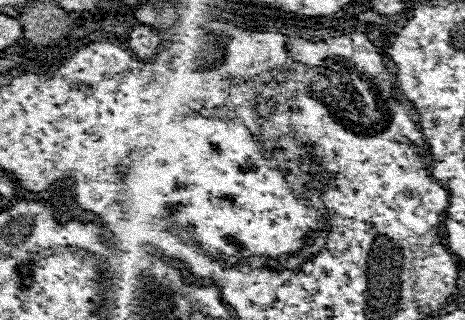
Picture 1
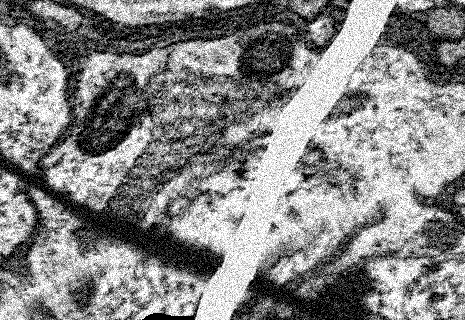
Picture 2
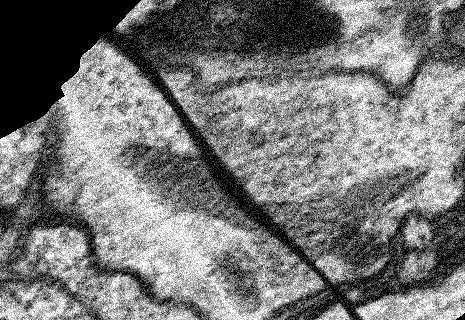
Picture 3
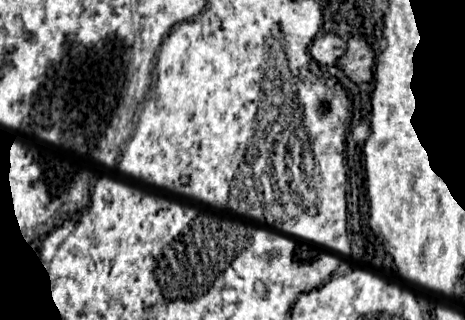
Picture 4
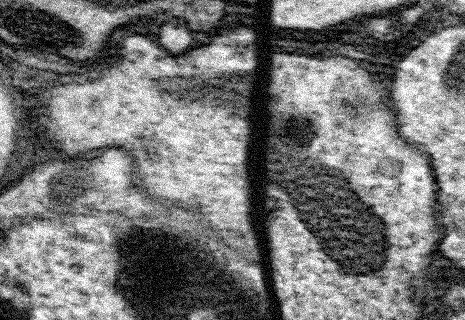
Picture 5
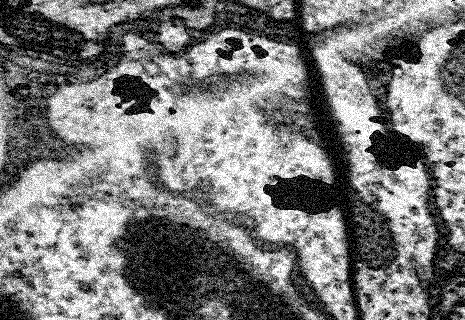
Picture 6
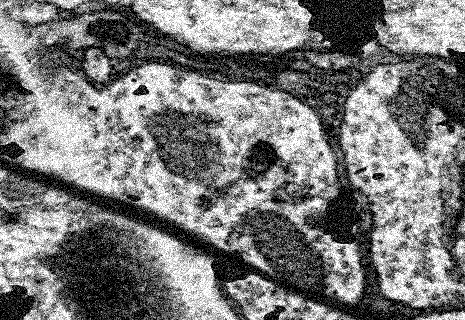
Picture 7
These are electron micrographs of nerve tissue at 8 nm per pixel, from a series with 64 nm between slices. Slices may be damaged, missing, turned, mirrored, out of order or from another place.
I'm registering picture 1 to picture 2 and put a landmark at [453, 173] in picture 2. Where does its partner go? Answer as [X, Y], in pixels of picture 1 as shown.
[14, 162]

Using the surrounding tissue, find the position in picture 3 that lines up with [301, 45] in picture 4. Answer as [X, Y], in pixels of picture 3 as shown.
[413, 202]

